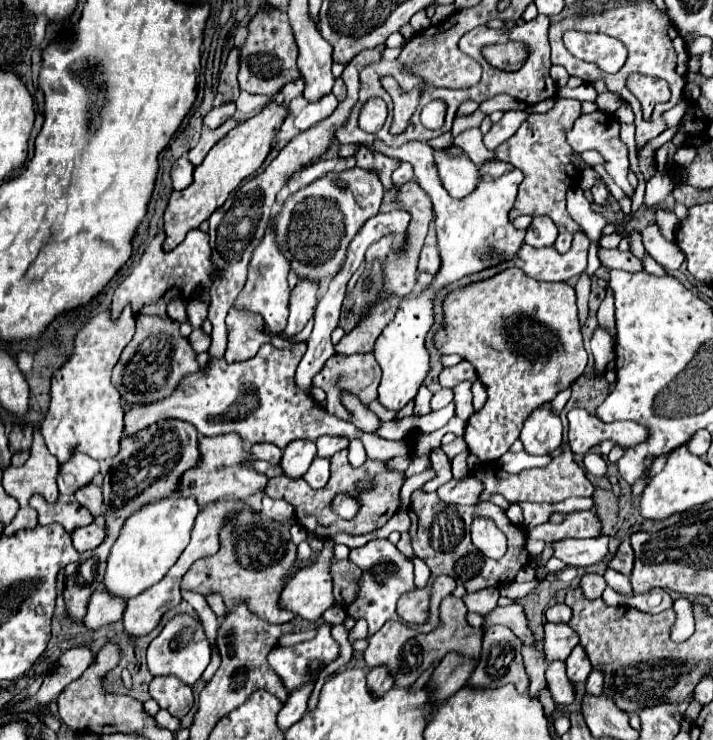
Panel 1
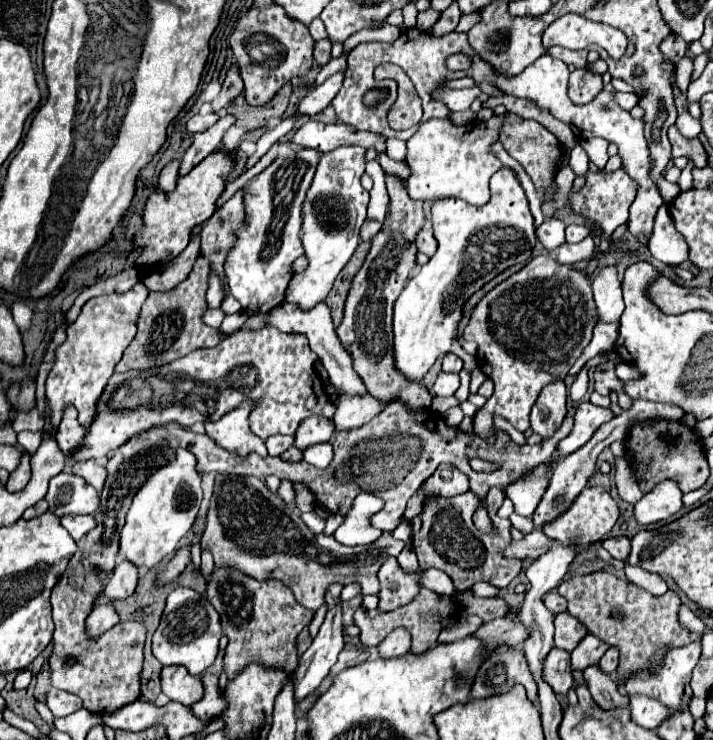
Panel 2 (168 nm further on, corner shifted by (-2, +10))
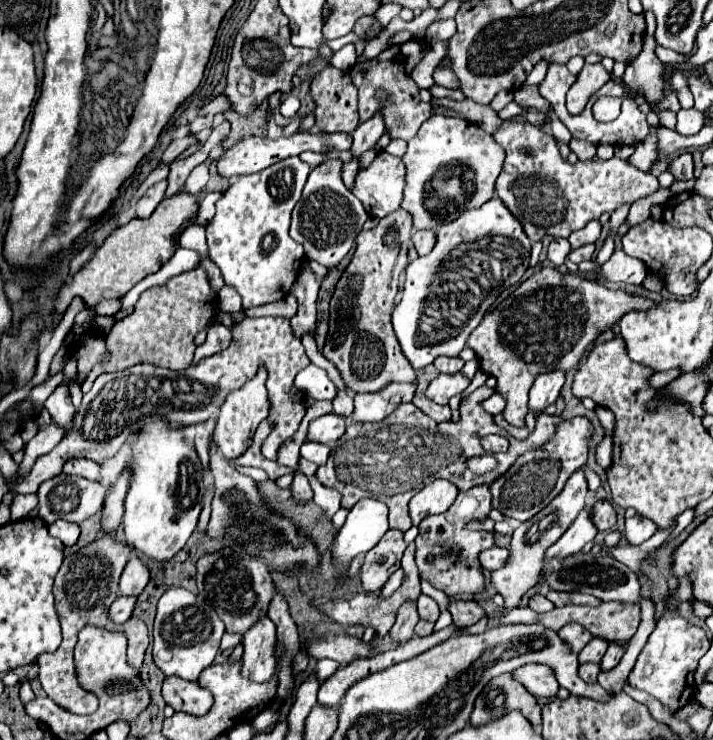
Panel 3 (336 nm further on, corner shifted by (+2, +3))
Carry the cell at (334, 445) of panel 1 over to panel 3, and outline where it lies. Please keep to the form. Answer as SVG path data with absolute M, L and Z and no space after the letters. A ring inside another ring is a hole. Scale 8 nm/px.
M417 380L415 384L401 384L401 382L393 382L393 384L387 384L381 392L369 392L369 394L357 394L355 396L355 412L351 416L353 422L379 422L383 420L385 416L389 416L399 404L403 402L411 402L413 400L413 394L415 394L415 386L417 386Z

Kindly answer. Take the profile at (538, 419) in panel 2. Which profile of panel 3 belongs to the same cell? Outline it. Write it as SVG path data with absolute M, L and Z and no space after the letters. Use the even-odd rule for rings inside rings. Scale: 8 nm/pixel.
M549 372L537 376L529 392L529 410L533 410L539 416L543 408L555 404L563 382L565 382L565 372Z

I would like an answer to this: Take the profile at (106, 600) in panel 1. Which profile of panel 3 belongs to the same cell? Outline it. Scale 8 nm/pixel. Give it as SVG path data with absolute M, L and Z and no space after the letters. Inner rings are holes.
M131 556L131 560L127 562L121 582L119 582L119 590L123 596L139 596L145 586L149 582L149 568L137 558Z

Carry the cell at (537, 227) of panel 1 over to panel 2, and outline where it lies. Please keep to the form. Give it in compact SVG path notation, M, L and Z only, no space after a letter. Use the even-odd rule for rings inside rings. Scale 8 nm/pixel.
M551 217L547 221L543 221L539 227L537 227L537 239L545 245L545 249L555 249L559 245L565 243L565 223Z

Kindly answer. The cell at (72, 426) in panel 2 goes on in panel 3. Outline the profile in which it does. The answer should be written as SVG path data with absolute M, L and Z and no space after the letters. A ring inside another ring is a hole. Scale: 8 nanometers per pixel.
M59 384L59 386L55 388L55 392L45 400L43 408L51 414L51 418L53 418L59 426L69 428L71 422L73 422L73 414L75 414L75 408L73 408L73 404L71 404L69 386L67 386L67 384Z

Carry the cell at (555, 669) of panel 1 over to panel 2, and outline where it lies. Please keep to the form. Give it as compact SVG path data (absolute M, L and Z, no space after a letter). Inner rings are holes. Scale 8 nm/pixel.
M553 647L545 659L543 679L553 687L557 695L567 695L573 687L573 671L569 665L569 653Z

